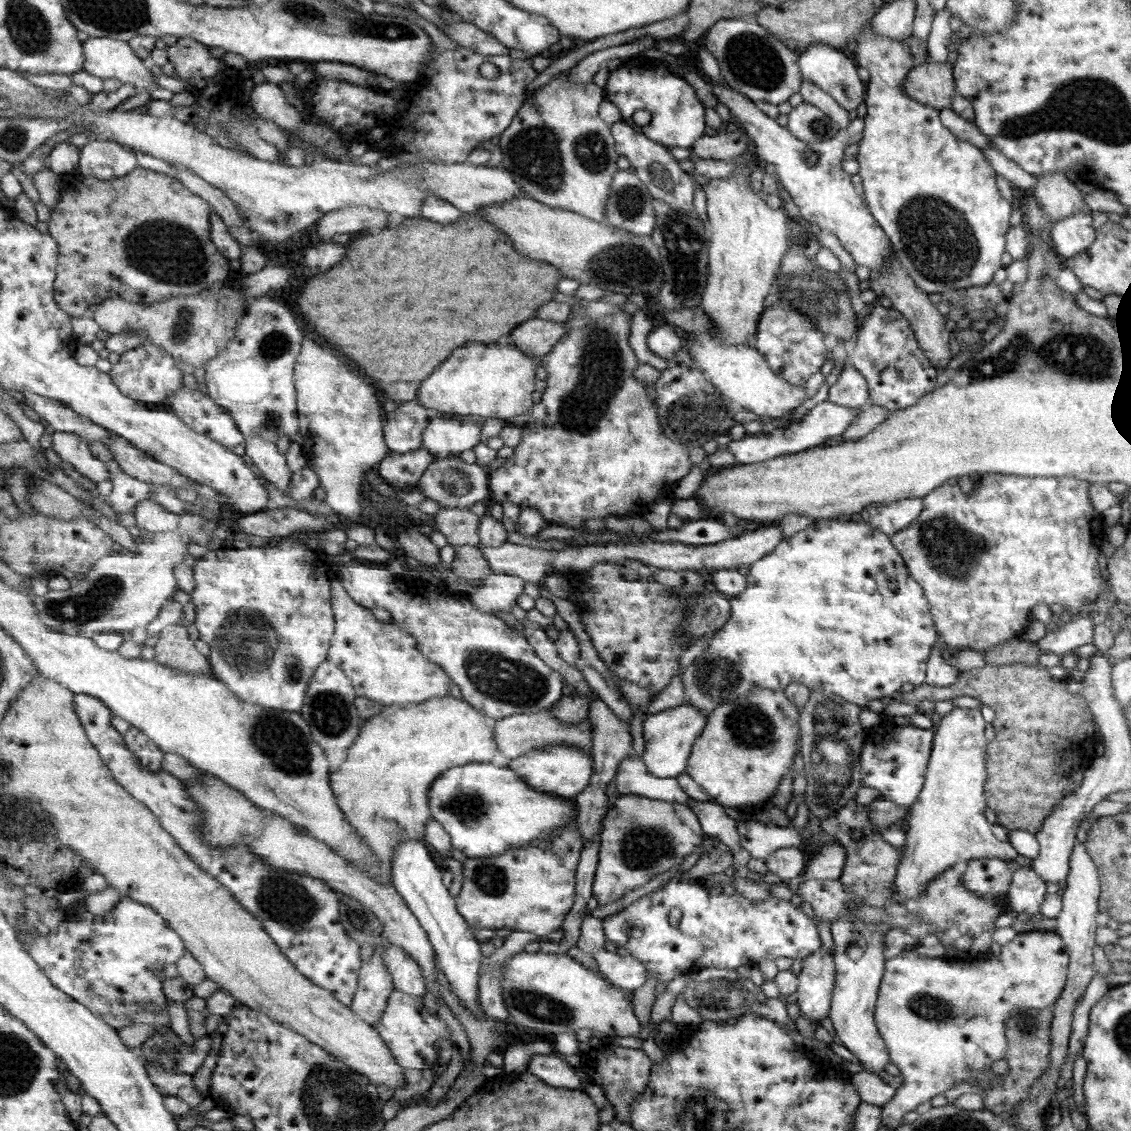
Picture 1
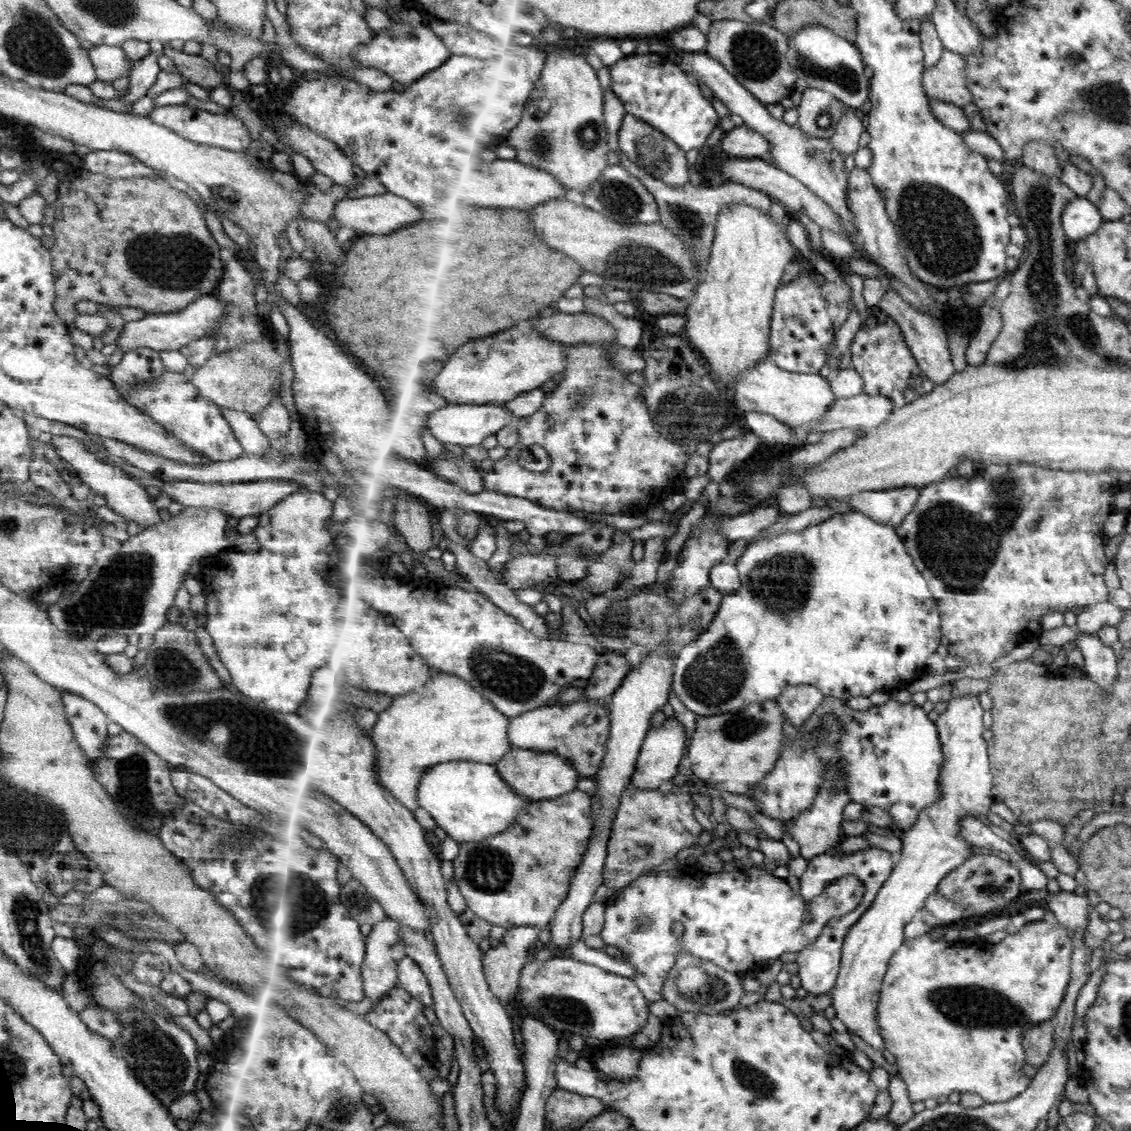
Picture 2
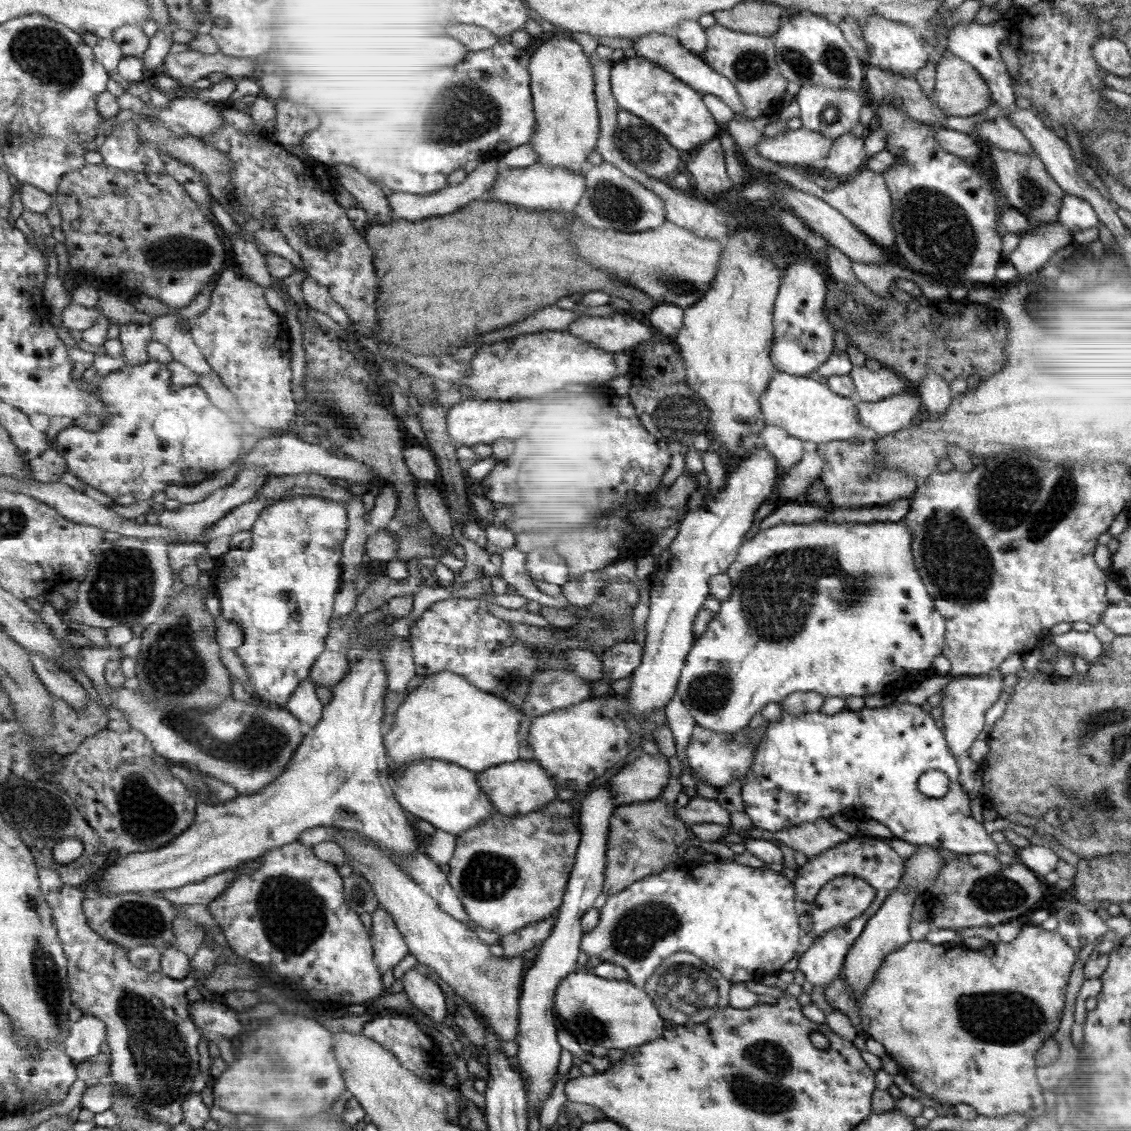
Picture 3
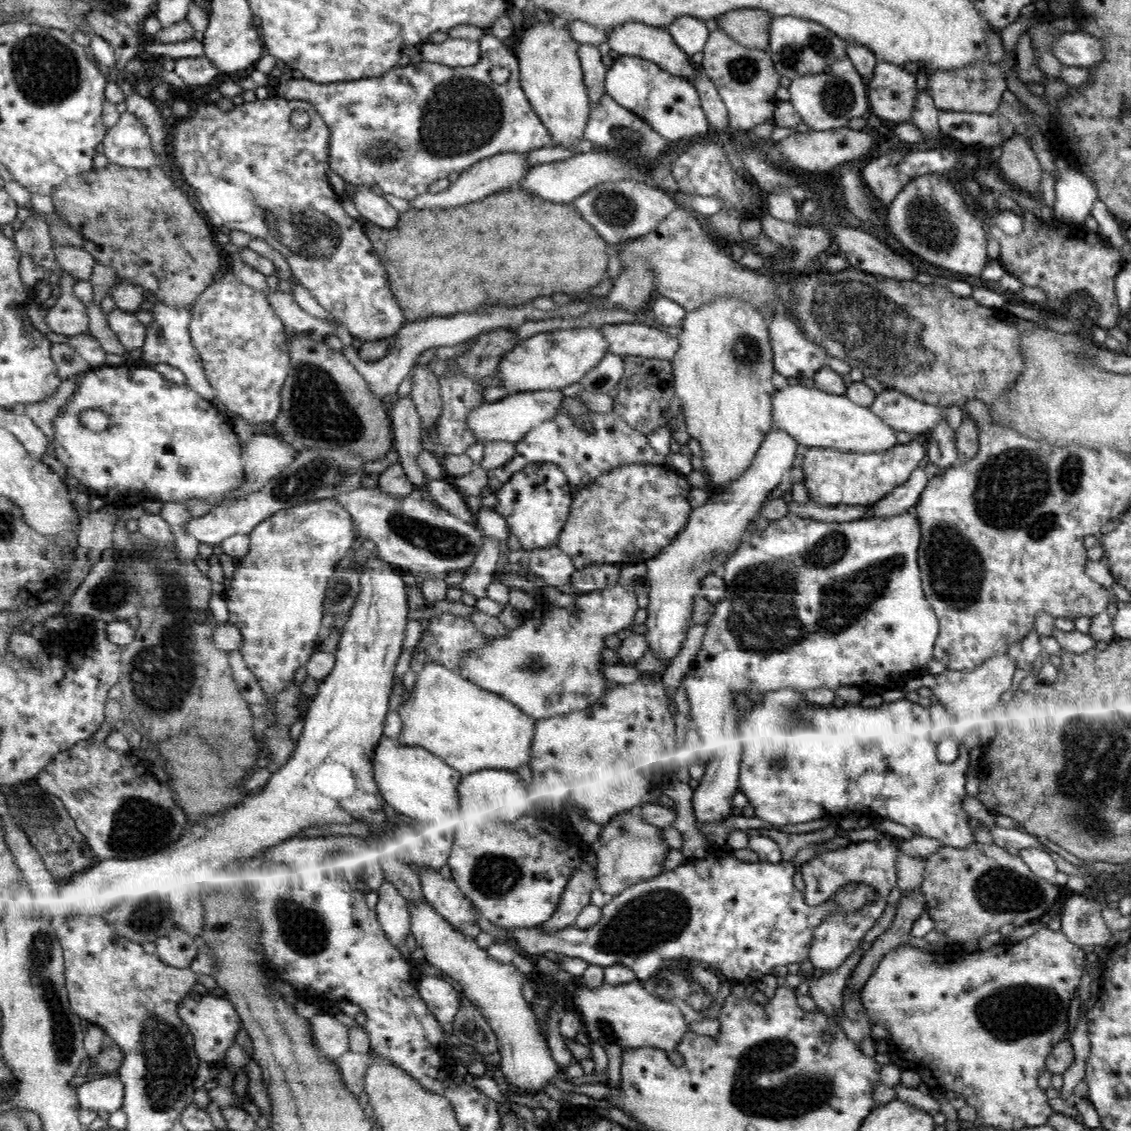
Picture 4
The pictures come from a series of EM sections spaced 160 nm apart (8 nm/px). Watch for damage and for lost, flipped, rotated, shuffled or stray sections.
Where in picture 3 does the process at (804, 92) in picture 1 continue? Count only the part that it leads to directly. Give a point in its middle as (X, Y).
(846, 152)

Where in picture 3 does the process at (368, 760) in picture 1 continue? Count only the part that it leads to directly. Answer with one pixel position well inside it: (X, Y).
(448, 718)

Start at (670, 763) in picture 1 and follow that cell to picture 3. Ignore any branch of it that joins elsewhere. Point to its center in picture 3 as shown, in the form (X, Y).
(645, 781)

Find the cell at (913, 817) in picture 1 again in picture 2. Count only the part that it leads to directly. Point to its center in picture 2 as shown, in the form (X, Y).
(931, 849)

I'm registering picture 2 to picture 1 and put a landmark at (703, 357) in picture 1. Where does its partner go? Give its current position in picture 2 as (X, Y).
(704, 352)

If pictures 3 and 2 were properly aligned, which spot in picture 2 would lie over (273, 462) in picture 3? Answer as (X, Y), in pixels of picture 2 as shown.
(272, 467)

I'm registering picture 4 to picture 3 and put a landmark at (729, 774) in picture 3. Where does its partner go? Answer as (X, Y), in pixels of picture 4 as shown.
(734, 773)

